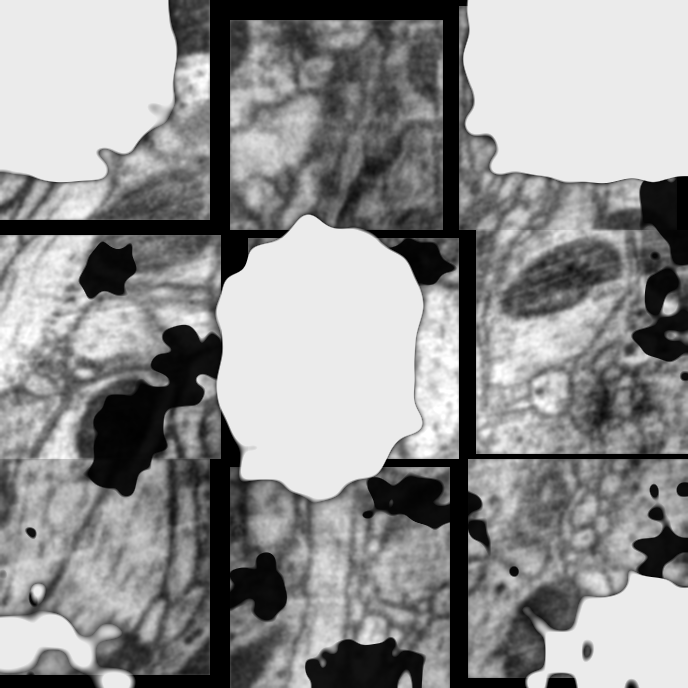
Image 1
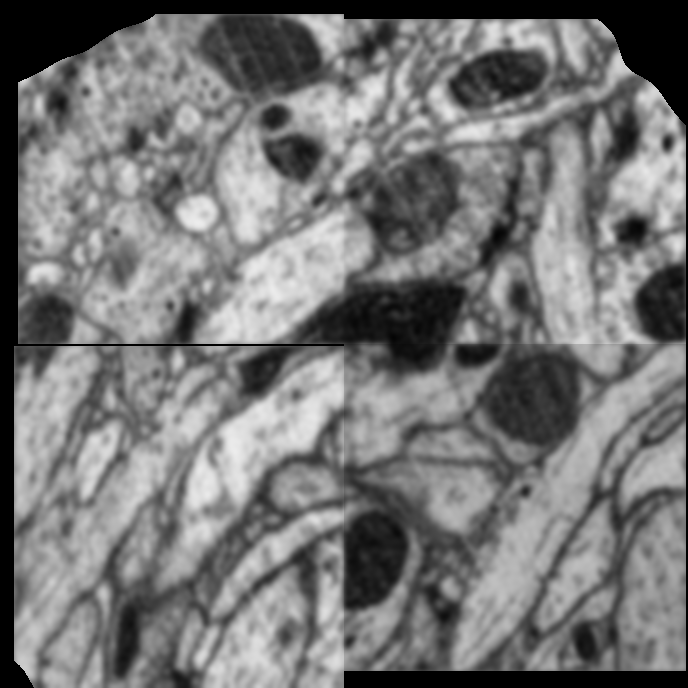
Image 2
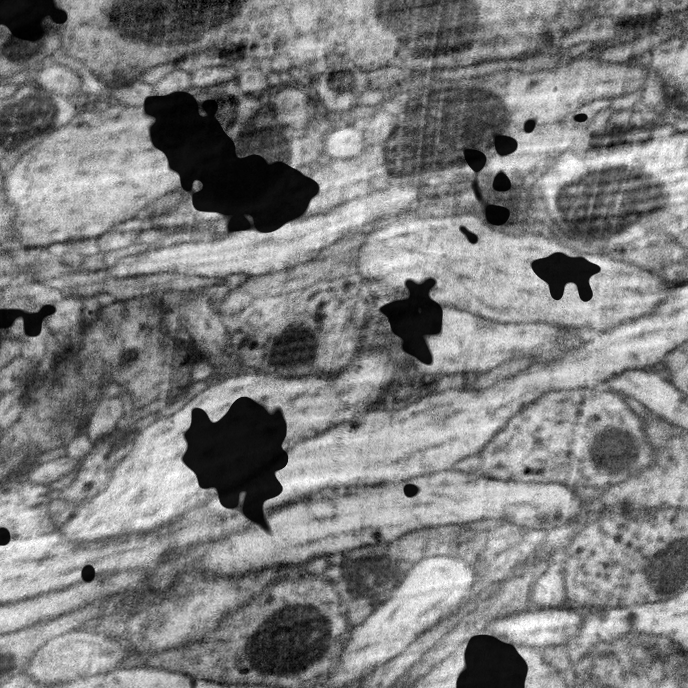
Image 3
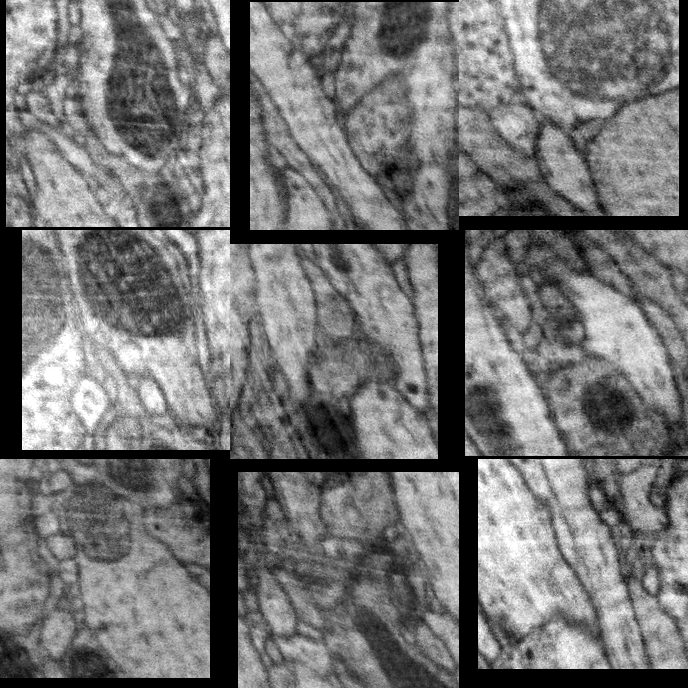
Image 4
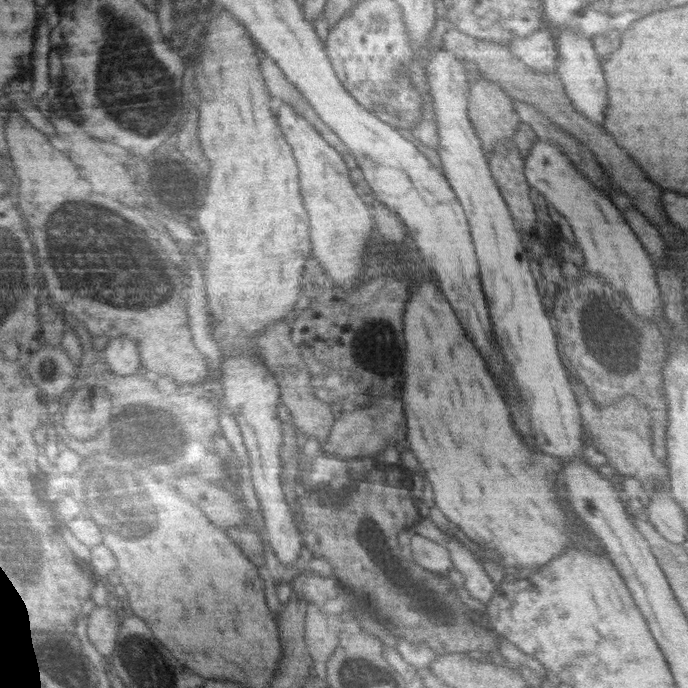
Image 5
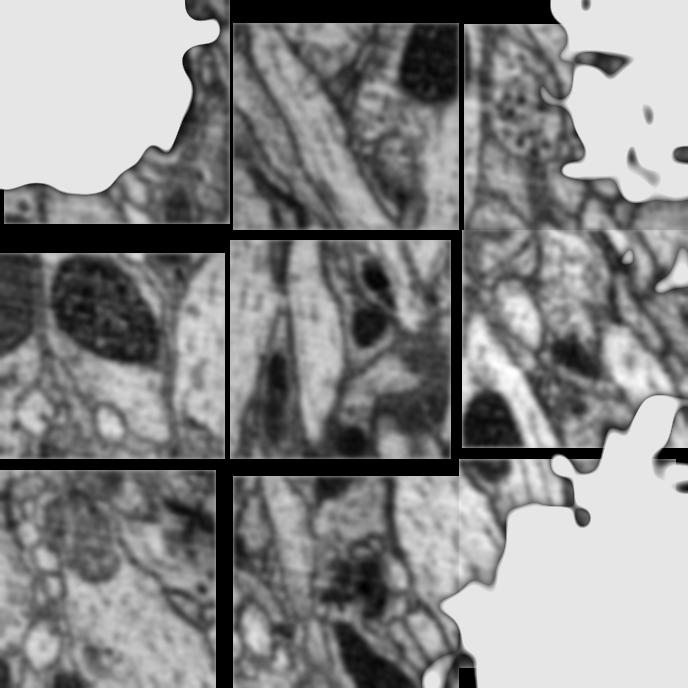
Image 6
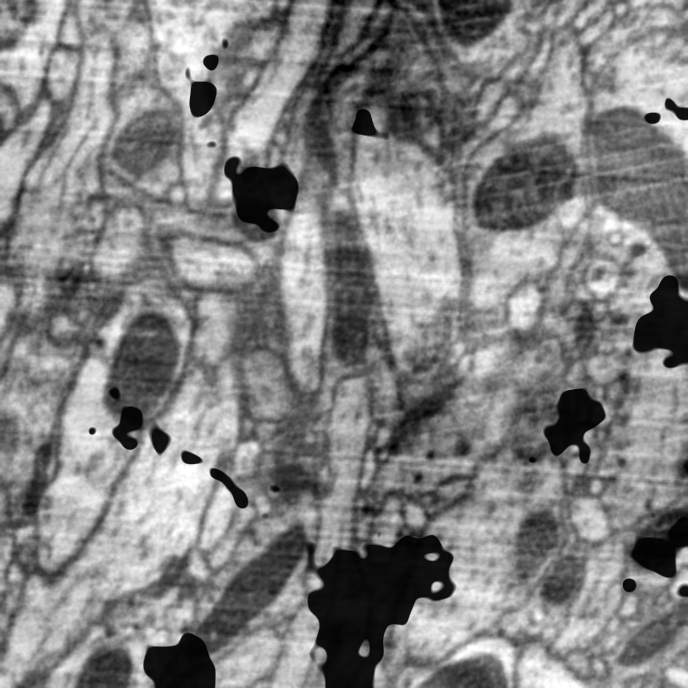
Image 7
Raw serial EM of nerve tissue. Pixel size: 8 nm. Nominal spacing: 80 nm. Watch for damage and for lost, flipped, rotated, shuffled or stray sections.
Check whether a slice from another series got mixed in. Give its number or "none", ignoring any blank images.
none

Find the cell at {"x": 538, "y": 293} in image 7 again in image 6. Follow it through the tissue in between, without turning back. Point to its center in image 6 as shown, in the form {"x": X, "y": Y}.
{"x": 109, "y": 426}

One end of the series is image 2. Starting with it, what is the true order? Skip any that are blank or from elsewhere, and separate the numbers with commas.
2, 1, 7, 6, 4, 5, 3

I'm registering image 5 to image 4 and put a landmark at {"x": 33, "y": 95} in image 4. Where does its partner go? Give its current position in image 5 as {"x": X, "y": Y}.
{"x": 16, "y": 97}

